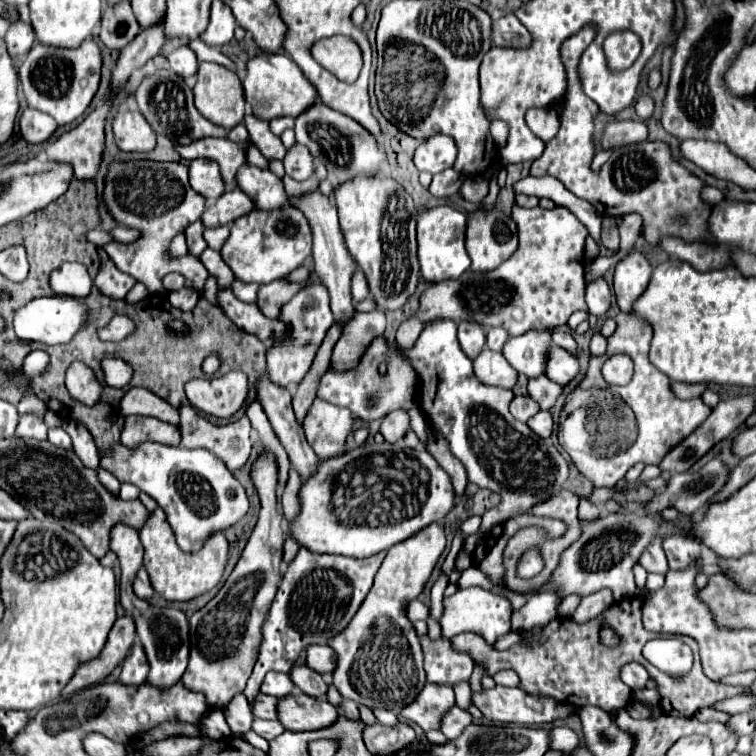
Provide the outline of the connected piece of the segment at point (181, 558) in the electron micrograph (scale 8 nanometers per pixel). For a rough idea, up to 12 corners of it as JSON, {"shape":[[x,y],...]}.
{"shape":[[161,507],[141,529],[143,567],[167,601],[211,591],[229,547],[213,533],[181,551]]}

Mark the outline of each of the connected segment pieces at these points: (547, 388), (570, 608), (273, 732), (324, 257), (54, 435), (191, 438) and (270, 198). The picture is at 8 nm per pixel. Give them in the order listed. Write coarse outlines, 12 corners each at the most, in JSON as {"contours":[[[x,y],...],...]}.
{"contours":[[[529,379],[527,391],[541,409],[551,409],[561,385],[551,379]],[[567,595],[557,607],[561,617],[571,617],[581,597]],[[253,719],[253,731],[271,741],[285,729],[279,721]],[[319,191],[291,199],[311,221],[315,273],[335,325],[355,315],[337,209]],[[49,429],[49,441],[59,449],[73,449],[63,429]],[[193,407],[181,409],[181,447],[203,447],[231,471],[251,453],[243,415],[213,425]],[[245,165],[237,185],[255,209],[289,205],[283,181],[271,171]]]}

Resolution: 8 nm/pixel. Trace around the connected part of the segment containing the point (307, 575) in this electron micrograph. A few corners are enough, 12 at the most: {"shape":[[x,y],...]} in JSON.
{"shape":[[299,549],[262,626],[249,701],[267,671],[347,627],[385,553]]}

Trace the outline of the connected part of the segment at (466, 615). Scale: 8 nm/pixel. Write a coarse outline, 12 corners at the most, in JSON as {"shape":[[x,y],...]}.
{"shape":[[481,587],[443,599],[443,635],[511,631],[511,603]]}

